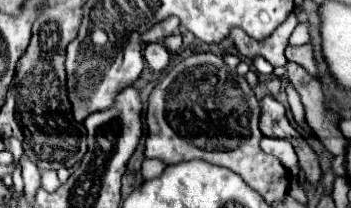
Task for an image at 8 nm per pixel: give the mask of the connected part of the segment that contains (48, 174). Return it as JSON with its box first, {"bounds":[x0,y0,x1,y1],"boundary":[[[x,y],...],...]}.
{"bounds":[42,170,60,192],"boundary":[[[44,170],[42,172],[42,188],[46,188],[48,192],[54,192],[58,186],[60,186],[60,180],[58,180],[56,172],[54,170]]]}

